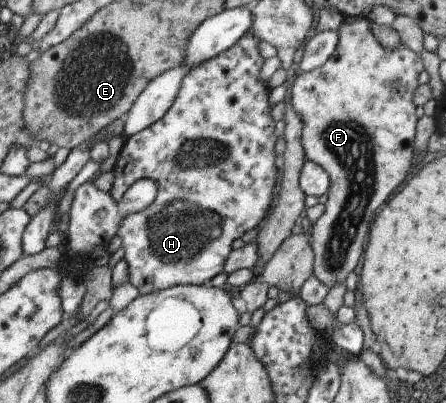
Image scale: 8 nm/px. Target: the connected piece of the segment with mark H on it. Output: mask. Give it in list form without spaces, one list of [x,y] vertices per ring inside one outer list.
[[[250,30],[246,31],[232,47],[227,51],[212,57],[196,65],[181,79],[179,90],[176,92],[173,104],[170,105],[168,111],[162,116],[162,119],[155,121],[152,125],[144,128],[138,133],[128,136],[124,145],[119,151],[119,155],[114,163],[111,172],[114,177],[114,182],[109,191],[111,198],[118,201],[122,194],[135,181],[147,179],[155,183],[156,193],[154,199],[143,209],[133,214],[127,215],[117,229],[118,239],[120,239],[120,247],[124,250],[123,259],[126,262],[128,271],[128,282],[130,282],[139,291],[139,295],[147,294],[148,292],[155,292],[177,285],[193,285],[201,286],[207,284],[214,275],[221,273],[227,255],[231,252],[231,243],[240,238],[246,231],[254,229],[260,223],[266,213],[268,213],[268,205],[272,199],[272,191],[276,185],[276,165],[274,164],[274,124],[270,116],[271,106],[268,104],[268,94],[266,84],[258,79],[260,67],[264,63],[265,58],[258,53],[258,43],[260,40],[256,39]]]

